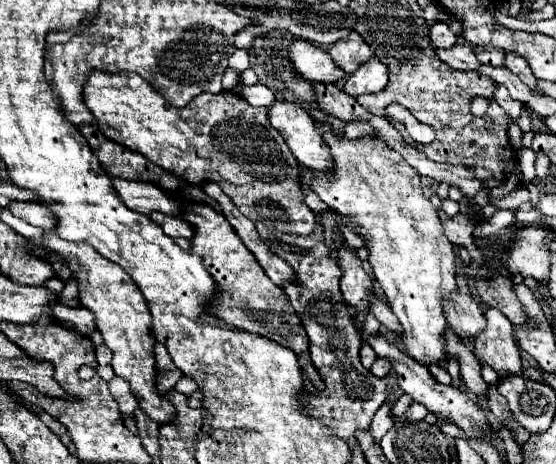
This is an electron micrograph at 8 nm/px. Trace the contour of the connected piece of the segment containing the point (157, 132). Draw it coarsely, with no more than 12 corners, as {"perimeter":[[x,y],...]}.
{"perimeter":[[90,72],[108,140],[252,222],[308,236],[300,166],[268,108],[226,90],[170,106]]}

